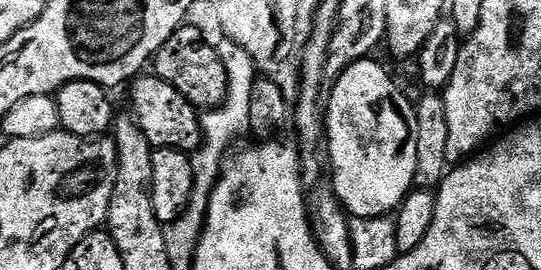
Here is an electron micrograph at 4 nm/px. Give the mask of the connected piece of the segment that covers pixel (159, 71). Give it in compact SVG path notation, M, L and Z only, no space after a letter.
M180 26L153 57L153 72L160 80L172 84L199 110L219 107L227 93L227 76L216 49L203 44L203 36L195 28Z

